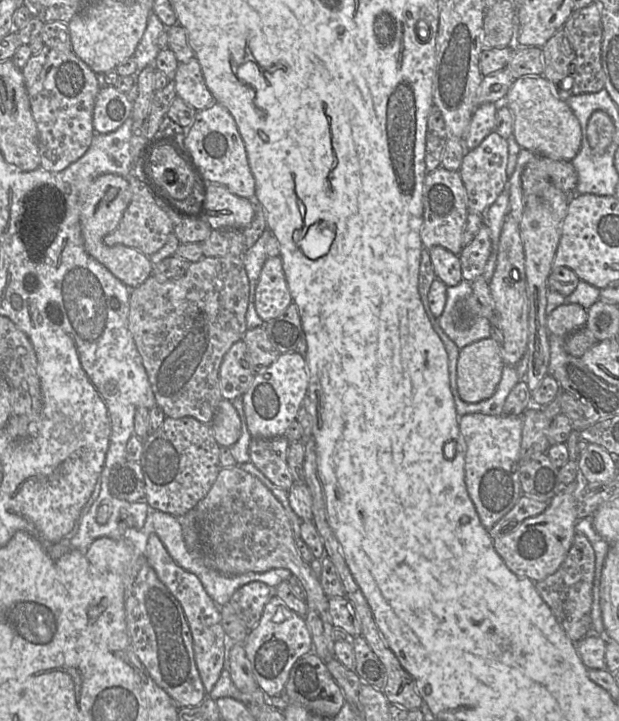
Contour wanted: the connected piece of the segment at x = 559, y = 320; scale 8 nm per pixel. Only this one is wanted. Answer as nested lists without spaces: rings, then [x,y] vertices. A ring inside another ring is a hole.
[[[564,303],[547,315],[549,334],[566,337],[572,332],[584,328],[587,310],[578,304]]]

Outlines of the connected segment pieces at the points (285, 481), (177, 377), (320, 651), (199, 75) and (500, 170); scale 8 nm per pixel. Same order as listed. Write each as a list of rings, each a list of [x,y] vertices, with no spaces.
[[[285,436],[274,438],[252,437],[249,445],[250,461],[273,484],[288,491],[294,479],[287,464],[290,442]]]
[[[204,256],[200,260],[191,263],[186,273],[179,278],[169,279],[167,281],[159,281],[153,275],[150,275],[141,285],[130,289],[128,328],[141,355],[143,365],[146,369],[149,382],[157,401],[157,406],[160,407],[168,417],[181,418],[185,416],[191,416],[204,424],[211,424],[220,401],[224,399],[222,397],[220,387],[221,363],[231,346],[235,342],[243,339],[245,332],[248,330],[246,323],[246,313],[249,303],[250,283],[242,256]]]
[[[240,466],[222,467],[208,494],[192,510],[195,510],[201,554],[211,568],[229,576],[284,568],[301,581],[307,594],[305,621],[312,638],[312,652],[324,663],[334,658],[334,625],[328,611],[328,597],[310,564],[302,559],[285,509],[272,492]]]
[[[195,57],[178,65],[174,82],[177,95],[197,111],[216,102],[206,85],[201,65]]]
[[[495,130],[478,147],[466,151],[458,172],[467,192],[469,212],[482,215],[496,201],[508,180],[507,164],[507,140],[501,137]]]

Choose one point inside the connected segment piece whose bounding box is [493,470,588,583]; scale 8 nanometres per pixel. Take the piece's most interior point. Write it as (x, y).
(535, 549)

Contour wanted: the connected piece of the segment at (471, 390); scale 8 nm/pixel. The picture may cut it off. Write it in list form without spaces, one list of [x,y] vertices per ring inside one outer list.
[[[485,338],[460,349],[457,363],[457,387],[468,403],[490,398],[501,380],[504,361],[497,342]]]

